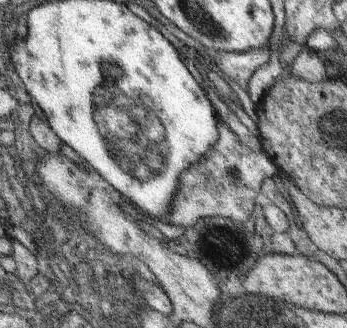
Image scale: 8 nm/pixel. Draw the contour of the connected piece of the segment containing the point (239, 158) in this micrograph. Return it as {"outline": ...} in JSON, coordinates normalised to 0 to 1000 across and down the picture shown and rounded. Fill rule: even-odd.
{"outline":[[[648,378],[628,381],[628,405],[631,424],[620,427],[617,448],[602,451],[533,524],[522,524],[510,585],[499,598],[499,631],[487,634],[481,659],[464,659],[458,671],[470,683],[556,689],[591,659],[631,659],[671,677],[723,665],[752,549],[787,537],[793,506],[755,460],[718,457]]]}

